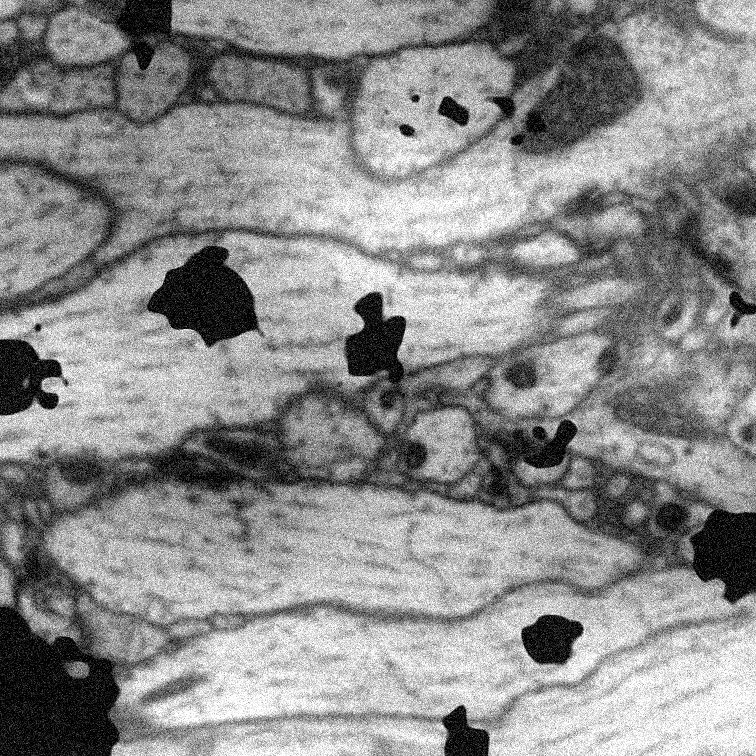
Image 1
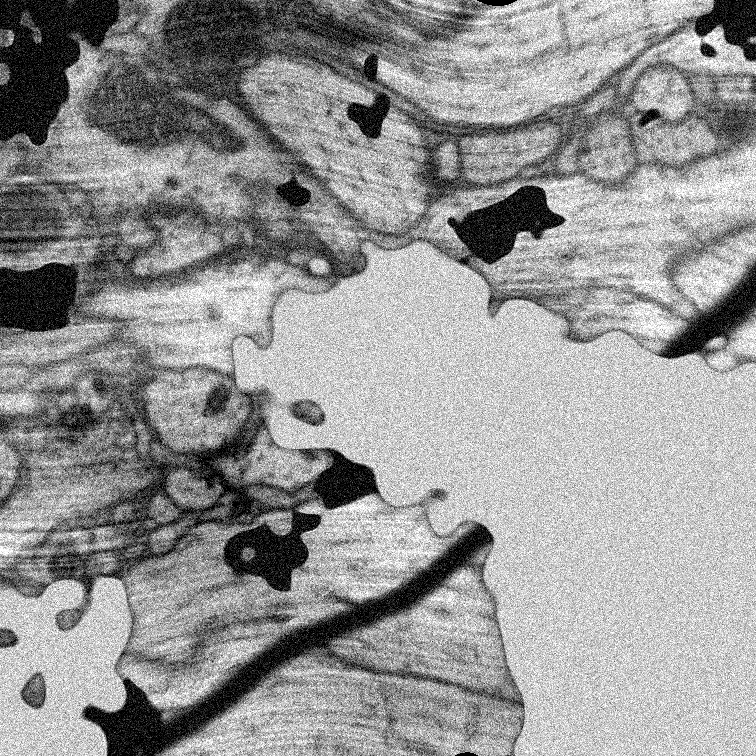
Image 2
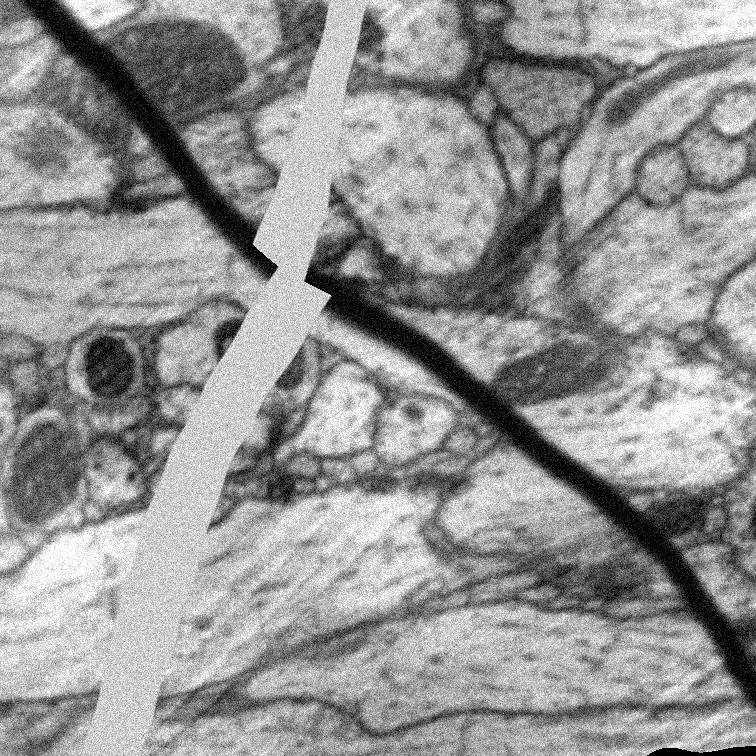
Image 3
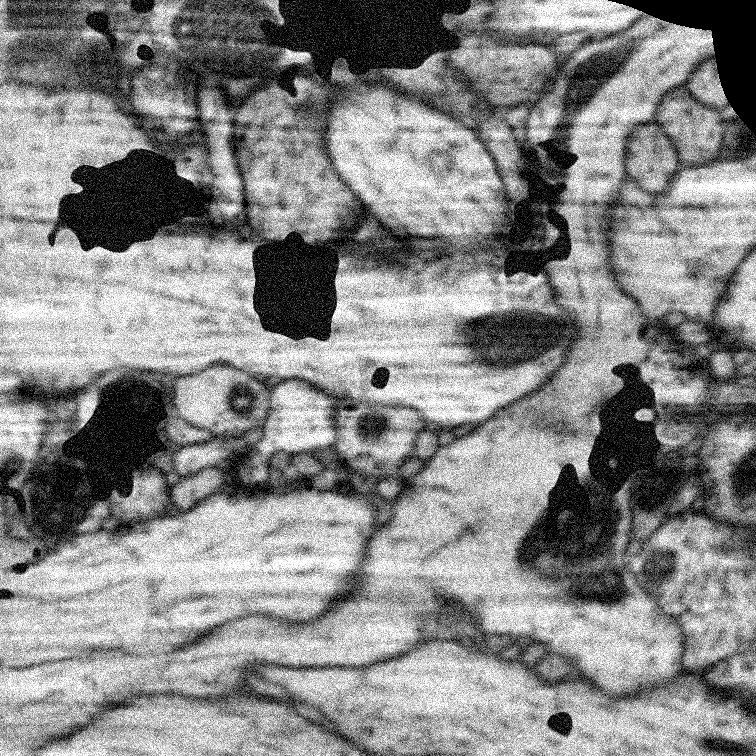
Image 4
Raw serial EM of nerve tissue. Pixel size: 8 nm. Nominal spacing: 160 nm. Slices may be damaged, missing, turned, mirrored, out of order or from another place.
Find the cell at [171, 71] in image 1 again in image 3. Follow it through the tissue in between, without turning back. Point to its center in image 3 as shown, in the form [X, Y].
[664, 176]

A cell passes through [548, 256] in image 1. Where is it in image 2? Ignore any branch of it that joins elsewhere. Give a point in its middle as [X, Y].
[185, 240]

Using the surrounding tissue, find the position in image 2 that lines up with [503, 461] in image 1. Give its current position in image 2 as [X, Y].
[229, 484]

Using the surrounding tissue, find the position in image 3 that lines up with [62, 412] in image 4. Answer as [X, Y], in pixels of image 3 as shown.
[44, 383]

